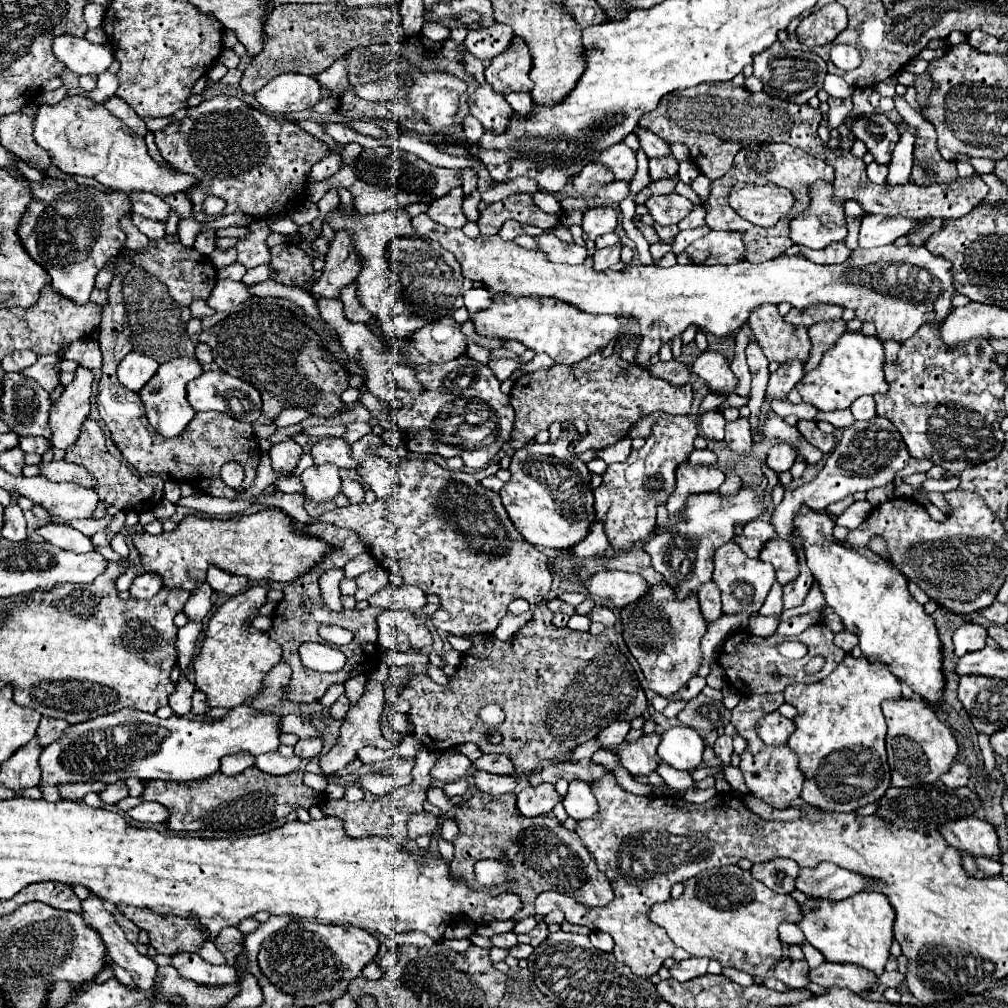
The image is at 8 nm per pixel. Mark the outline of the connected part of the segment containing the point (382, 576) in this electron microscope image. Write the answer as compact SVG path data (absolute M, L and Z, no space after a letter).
M381 567L375 569L375 571L369 571L369 573L361 573L359 577L355 577L355 583L357 583L355 599L357 601L369 599L373 593L383 589L387 585L387 581L389 581L389 573Z

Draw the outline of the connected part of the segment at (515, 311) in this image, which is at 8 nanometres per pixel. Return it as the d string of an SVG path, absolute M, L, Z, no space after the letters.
M497 295L495 303L487 309L477 311L471 317L475 333L481 337L519 341L535 353L549 355L555 363L575 365L579 359L601 351L609 339L619 339L619 317L615 315L589 315L575 309L569 303L557 299L535 299L535 297L513 297Z

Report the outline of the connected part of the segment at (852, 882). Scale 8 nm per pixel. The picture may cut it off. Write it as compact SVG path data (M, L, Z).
M821 863L815 869L801 869L795 879L795 889L813 899L841 901L867 887L869 879L845 871L833 863Z

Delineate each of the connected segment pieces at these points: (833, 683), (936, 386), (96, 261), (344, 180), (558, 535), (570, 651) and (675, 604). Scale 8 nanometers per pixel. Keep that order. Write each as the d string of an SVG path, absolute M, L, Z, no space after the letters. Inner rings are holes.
M847 655L827 679L811 685L795 683L783 695L797 709L795 733L787 745L799 757L799 769L805 775L801 799L823 811L845 813L881 799L891 787L881 703L901 697L901 683L889 667Z
M927 323L917 331L917 335L901 343L897 363L885 365L889 391L875 395L875 405L877 415L887 417L897 427L911 457L929 459L933 465L959 475L963 469L973 467L973 463L989 461L1001 453L1005 441L1003 431L999 429L999 423L1005 417L1001 407L1005 393L1005 383L1001 379L1003 369L991 359L993 347L987 339L971 339L965 347L945 347L945 343L941 343L941 335L937 335L937 327L939 323Z
M45 179L43 183L31 183L33 203L27 207L21 225L19 237L25 243L27 253L47 269L51 285L63 297L69 297L75 303L87 303L89 293L95 285L97 273L123 249L125 233L119 227L121 215L131 215L131 199L127 193L103 193L89 185L79 185L73 179Z
M377 147L365 149L351 165L343 165L335 175L319 183L307 183L307 197L323 197L331 187L345 187L355 197L355 207L361 213L381 213L387 209L405 209L413 203L435 203L437 199L449 195L451 189L461 187L461 169L447 169L447 167L433 167L421 157L397 151L391 147Z
M575 427L561 431L557 441L529 443L511 457L511 481L503 485L499 495L515 529L535 547L571 549L589 535L595 521L591 473L569 447L575 435Z
M537 605L537 615L529 621L521 633L507 641L499 641L495 635L465 635L473 645L449 677L449 685L437 685L427 675L413 675L403 689L403 699L413 699L413 707L407 713L409 735L417 737L431 751L447 751L461 743L475 743L483 753L503 753L507 755L519 775L529 775L537 771L543 763L561 763L571 759L573 749L597 737L613 721L631 721L641 717L647 709L645 693L639 679L627 661L627 657L611 645L607 635L589 635L571 629L557 629L551 623L551 611L547 605ZM489 703L497 703L505 711L505 721L499 725L503 743L491 745L485 739L487 727L479 719L479 709Z
M661 581L649 587L647 595L637 603L629 603L621 609L621 623L623 641L641 665L649 689L663 697L671 697L691 677L697 675L697 669L701 667L699 643L707 631L707 623L701 615L695 595L677 599L677 595L673 595L673 589L665 581Z

